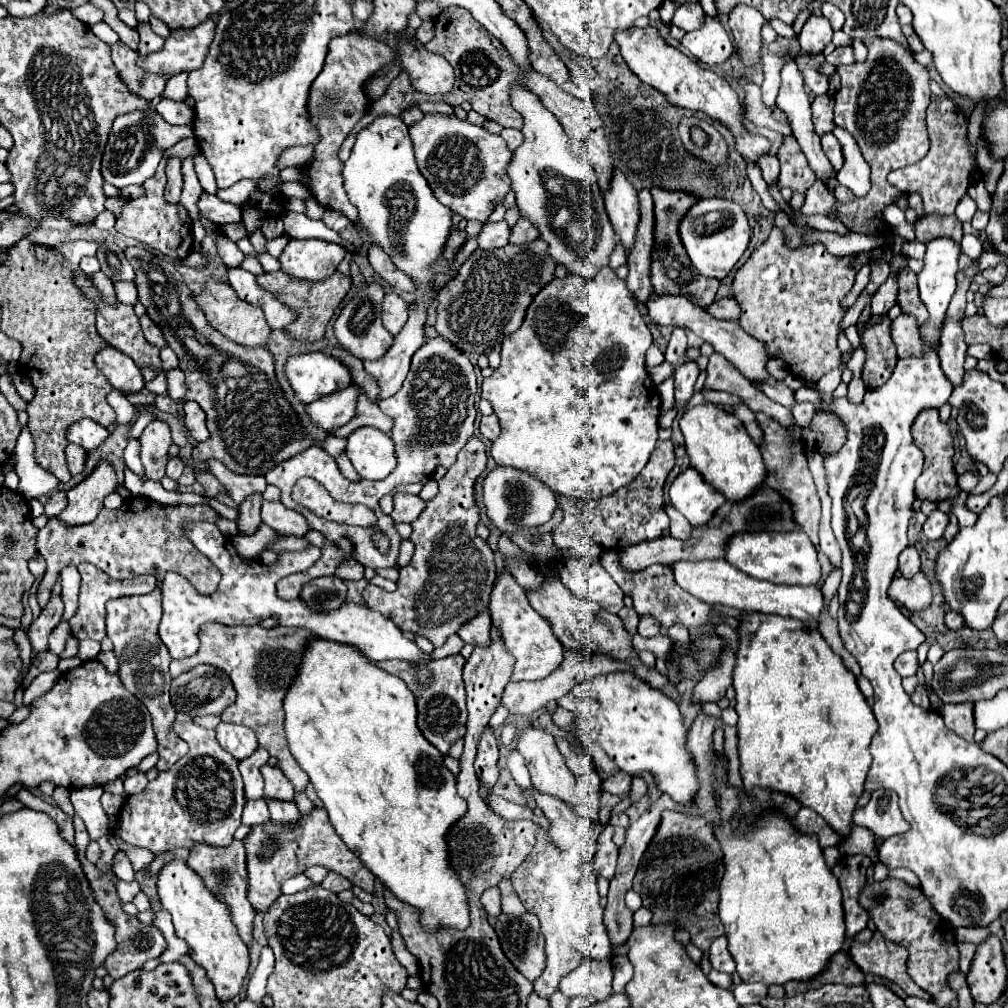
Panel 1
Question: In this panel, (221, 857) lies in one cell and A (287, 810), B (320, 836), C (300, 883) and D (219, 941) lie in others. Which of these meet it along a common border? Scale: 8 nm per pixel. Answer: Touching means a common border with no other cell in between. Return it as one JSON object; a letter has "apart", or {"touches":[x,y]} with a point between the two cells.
{"A":"apart","B":{"touches":[247,877]},"C":"apart","D":{"touches":[218,900]}}

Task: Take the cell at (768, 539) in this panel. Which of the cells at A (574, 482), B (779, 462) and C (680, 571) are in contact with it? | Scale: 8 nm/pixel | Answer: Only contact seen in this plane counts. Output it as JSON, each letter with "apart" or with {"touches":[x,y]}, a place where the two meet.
{"A":"apart","B":{"touches":[807,536]},"C":{"touches":[764,579]}}

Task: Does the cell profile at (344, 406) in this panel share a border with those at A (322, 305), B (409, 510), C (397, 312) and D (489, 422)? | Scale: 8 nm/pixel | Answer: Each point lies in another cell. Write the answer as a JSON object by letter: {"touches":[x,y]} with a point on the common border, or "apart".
{"A":"apart","B":"apart","C":"apart","D":"apart"}

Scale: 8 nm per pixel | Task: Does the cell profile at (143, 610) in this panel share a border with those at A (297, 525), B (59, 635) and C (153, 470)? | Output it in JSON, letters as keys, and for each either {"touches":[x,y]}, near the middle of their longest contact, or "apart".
{"A":"apart","B":"apart","C":"apart"}

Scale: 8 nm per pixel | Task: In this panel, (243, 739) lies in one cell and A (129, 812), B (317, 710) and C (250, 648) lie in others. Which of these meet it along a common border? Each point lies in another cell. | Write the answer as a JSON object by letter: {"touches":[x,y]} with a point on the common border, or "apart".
{"A":{"touches":[223,747]},"B":"apart","C":{"touches":[244,726]}}

